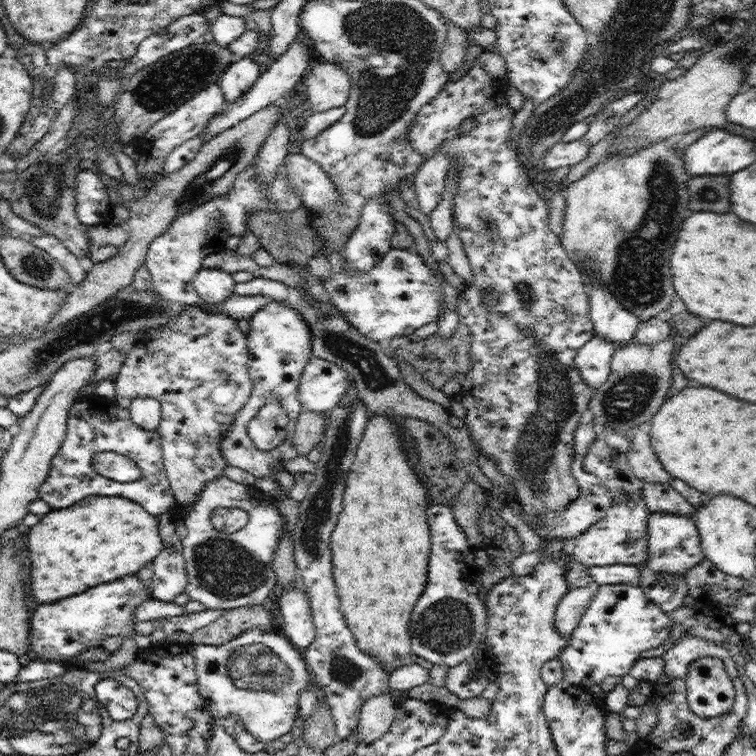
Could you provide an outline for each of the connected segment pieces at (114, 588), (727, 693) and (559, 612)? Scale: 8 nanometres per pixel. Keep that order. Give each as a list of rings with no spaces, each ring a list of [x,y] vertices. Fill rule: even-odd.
[[[138,574],[124,577],[121,580],[100,584],[80,594],[57,600],[52,604],[38,606],[38,610],[34,610],[30,619],[30,648],[32,654],[40,655],[42,660],[44,660],[44,657],[46,657],[46,660],[69,659],[80,655],[86,649],[102,646],[102,641],[110,636],[132,637],[136,624],[132,620],[132,613],[140,603],[144,603],[146,599],[150,598],[151,594],[138,581]]]
[[[706,656],[692,661],[687,676],[687,702],[692,712],[713,720],[729,711],[734,701],[735,688],[722,659]]]
[[[592,582],[589,586],[568,590],[556,607],[554,628],[560,636],[571,635],[580,624],[586,607],[592,602],[599,586]]]

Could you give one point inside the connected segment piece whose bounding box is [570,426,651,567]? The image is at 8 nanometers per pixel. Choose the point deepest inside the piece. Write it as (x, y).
(620, 537)

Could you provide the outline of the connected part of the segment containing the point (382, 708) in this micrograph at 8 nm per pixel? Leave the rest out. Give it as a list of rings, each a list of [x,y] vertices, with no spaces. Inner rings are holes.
[[[389,692],[368,698],[359,714],[358,741],[372,742],[378,740],[392,724],[396,714],[397,703]]]

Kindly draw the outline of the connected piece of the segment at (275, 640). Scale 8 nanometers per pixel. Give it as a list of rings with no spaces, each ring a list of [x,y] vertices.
[[[254,627],[221,645],[191,645],[196,661],[198,690],[206,702],[208,711],[216,720],[224,720],[228,715],[236,715],[244,723],[246,731],[256,736],[264,744],[283,734],[290,733],[298,712],[300,712],[299,692],[310,686],[318,686],[306,668],[302,651],[295,647],[287,635],[279,635],[272,630]]]

